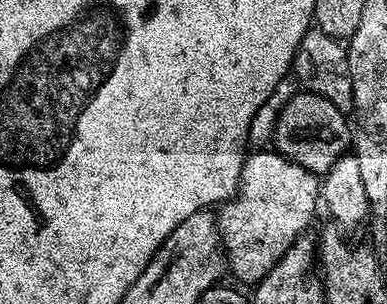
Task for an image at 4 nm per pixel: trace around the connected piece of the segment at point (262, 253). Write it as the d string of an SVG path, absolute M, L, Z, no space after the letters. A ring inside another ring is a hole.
M259 148L248 153L243 159L239 189L222 203L217 210L219 236L223 240L225 262L243 282L257 284L285 256L285 252L294 244L295 239L308 229L315 209L321 206L321 178L312 170L306 170L292 158L286 158L274 148Z

